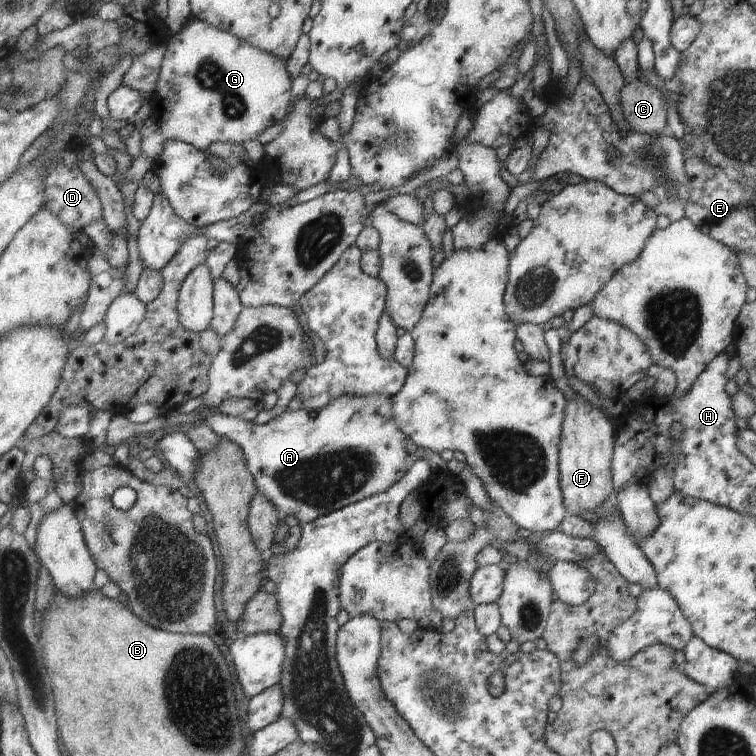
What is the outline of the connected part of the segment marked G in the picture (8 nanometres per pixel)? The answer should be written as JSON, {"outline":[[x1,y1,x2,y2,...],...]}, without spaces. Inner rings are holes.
{"outline":[[193,19,191,22,183,25,179,32,173,33,167,42,167,49,162,58,156,89,151,93,152,111,150,117,146,120,146,124,143,124,142,129,139,130,141,152,134,160,134,165,128,174,129,178,140,184,140,180,145,176,145,174,147,174,147,170,155,171,156,163,162,156,162,152,166,148,168,140,183,141,195,145,202,151,208,149,213,143,237,143,242,145,243,143,257,140,257,138,259,138,267,128,282,123,284,118,288,115,287,110,289,110,289,104,291,104,291,84,293,84,293,79,288,71,288,61,285,59,275,56,273,53,265,52,263,49,251,45,249,41,235,36,235,33,229,32,228,30,223,31,206,20]]}

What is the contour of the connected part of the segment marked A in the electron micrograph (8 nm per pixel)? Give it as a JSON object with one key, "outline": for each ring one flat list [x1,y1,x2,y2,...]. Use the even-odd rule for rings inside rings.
{"outline":[[385,393,343,395,313,412,305,408,298,411,287,409,264,425,221,413,218,409,205,411,203,418,219,436,239,443,258,490,273,501,282,516,296,516,303,526,347,505,389,491,409,472,411,464,407,457,407,440,411,438,395,420,392,398]]}

